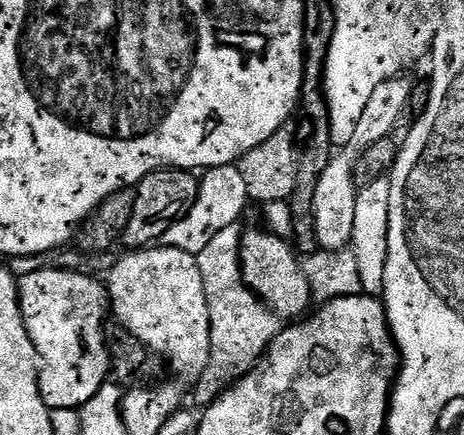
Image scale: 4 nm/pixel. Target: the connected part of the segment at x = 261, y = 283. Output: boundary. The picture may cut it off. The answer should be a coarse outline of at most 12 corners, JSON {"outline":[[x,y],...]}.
{"outline":[[263,229],[239,241],[247,288],[272,314],[302,318],[313,298],[300,260]]}

